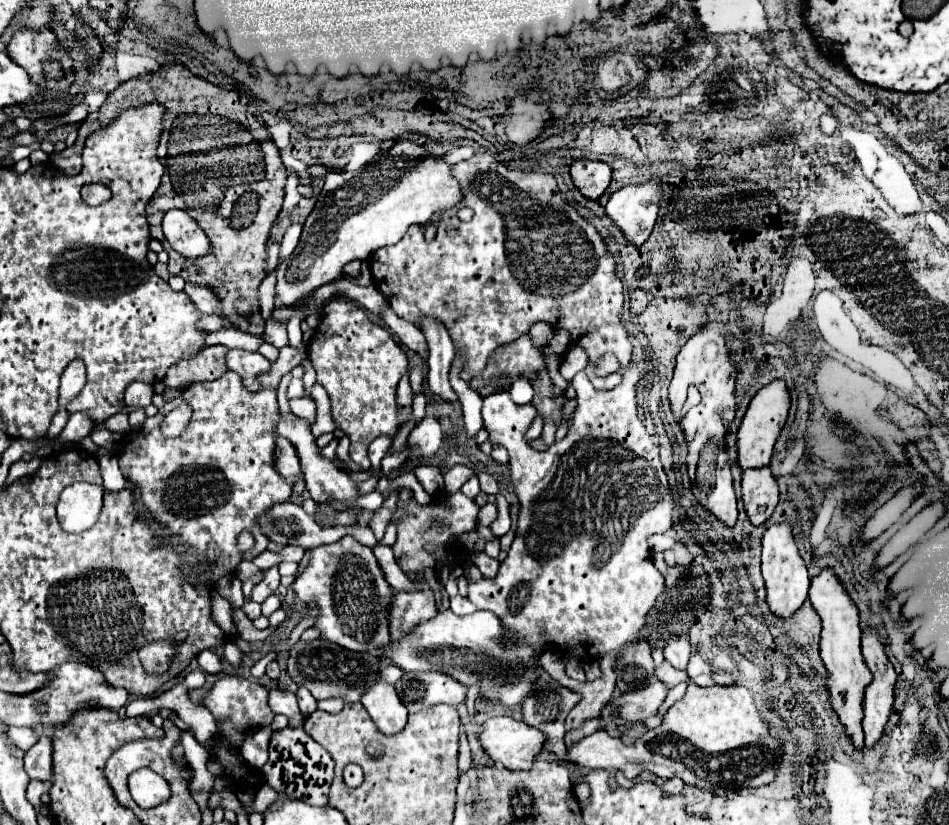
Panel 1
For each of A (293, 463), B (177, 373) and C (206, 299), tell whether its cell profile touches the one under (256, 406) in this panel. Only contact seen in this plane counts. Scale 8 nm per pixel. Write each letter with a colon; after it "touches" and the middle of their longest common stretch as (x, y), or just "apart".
A: touches (275, 462)
B: touches (208, 380)
C: apart

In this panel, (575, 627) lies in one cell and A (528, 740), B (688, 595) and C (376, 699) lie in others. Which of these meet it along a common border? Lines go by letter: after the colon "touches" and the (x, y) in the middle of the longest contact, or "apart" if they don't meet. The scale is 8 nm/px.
A: apart
B: touches (654, 603)
C: apart

